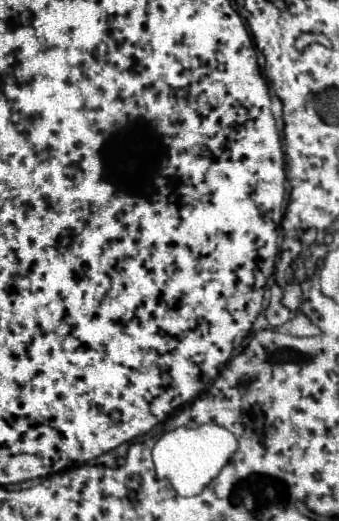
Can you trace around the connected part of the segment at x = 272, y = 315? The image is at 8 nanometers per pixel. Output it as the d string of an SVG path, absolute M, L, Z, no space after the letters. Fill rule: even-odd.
M272 285L272 299L270 299L270 305L268 305L268 309L266 309L266 319L268 319L268 323L272 325L272 327L278 327L278 325L282 325L282 323L286 323L290 317L292 317L292 311L290 309L286 309L284 305L282 305L282 289L280 289L280 285Z

